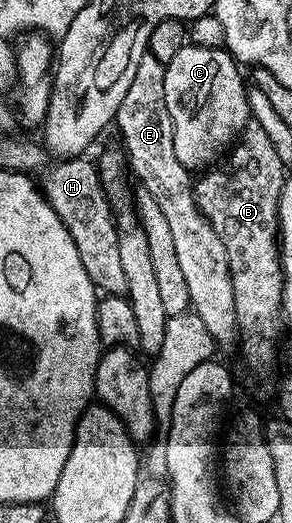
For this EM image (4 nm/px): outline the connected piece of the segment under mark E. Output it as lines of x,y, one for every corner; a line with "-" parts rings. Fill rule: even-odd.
151,53
141,55
137,75
133,75
133,83
129,83
125,99
121,99
114,124
119,125
119,133
123,136
121,148
130,172
135,172
136,179
143,184
142,192
156,201
173,234
173,248
185,287
189,287
191,309
201,319
216,346
231,349
235,345
236,348
241,334
235,318
229,259
221,239
217,239
217,231
213,231
209,219
205,219
197,207
192,170
177,160
173,147
173,119
169,119
169,107
165,107
165,66
157,63

